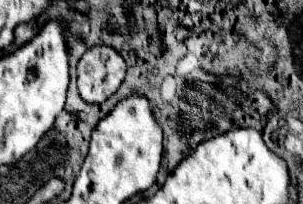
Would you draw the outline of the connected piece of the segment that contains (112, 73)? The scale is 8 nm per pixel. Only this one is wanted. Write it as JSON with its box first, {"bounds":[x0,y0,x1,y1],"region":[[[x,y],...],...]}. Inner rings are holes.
{"bounds":[76,46,126,104],"region":[[[94,46],[84,52],[76,72],[82,100],[88,104],[100,104],[108,100],[122,84],[126,62],[114,48]]]}

